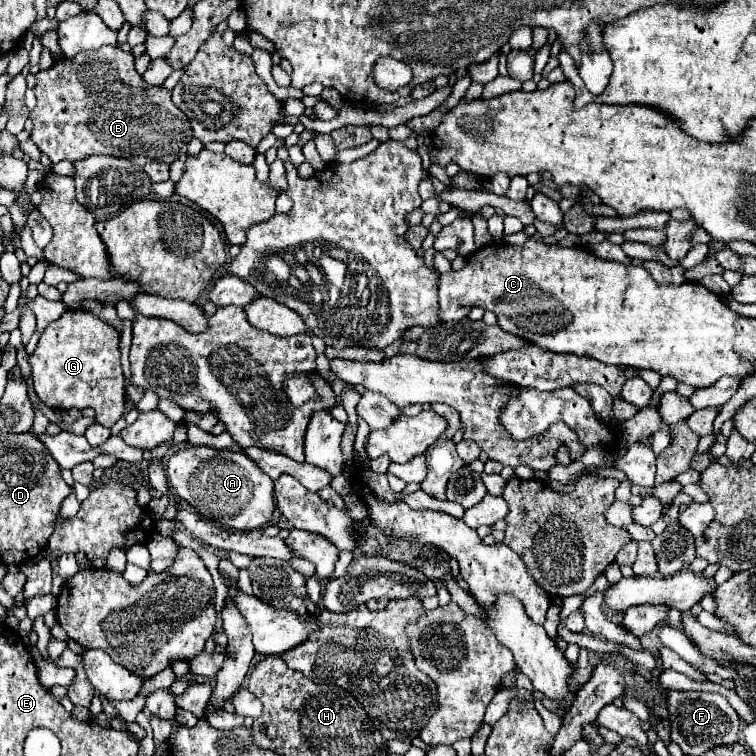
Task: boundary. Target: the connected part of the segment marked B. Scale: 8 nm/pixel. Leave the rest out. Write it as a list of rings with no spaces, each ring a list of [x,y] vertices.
[[[55,31],[43,33],[41,43],[51,49],[55,63],[51,69],[37,73],[37,85],[33,89],[37,105],[29,117],[33,121],[31,139],[43,153],[47,153],[51,163],[59,163],[61,159],[77,161],[89,155],[115,155],[131,159],[137,165],[145,165],[147,161],[173,163],[175,159],[187,157],[187,145],[193,139],[189,119],[185,119],[183,111],[173,105],[165,87],[149,87],[141,79],[133,67],[131,53],[125,53],[119,47],[101,47],[97,51],[81,51],[73,59],[65,59],[61,57]]]

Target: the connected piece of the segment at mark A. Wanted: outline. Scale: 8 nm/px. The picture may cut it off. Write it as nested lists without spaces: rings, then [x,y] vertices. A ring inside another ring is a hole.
[[[183,447],[167,461],[169,485],[193,509],[203,511],[205,519],[217,521],[235,531],[253,531],[271,521],[273,481],[253,467],[243,453],[215,451],[211,447]]]

